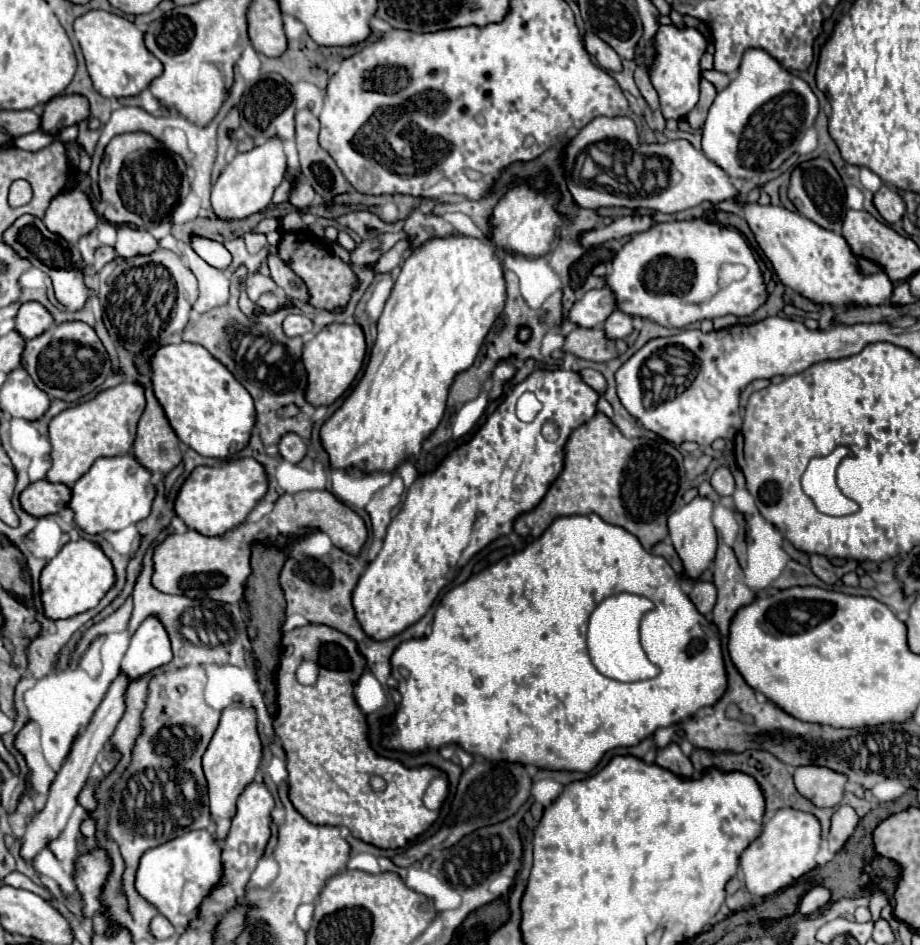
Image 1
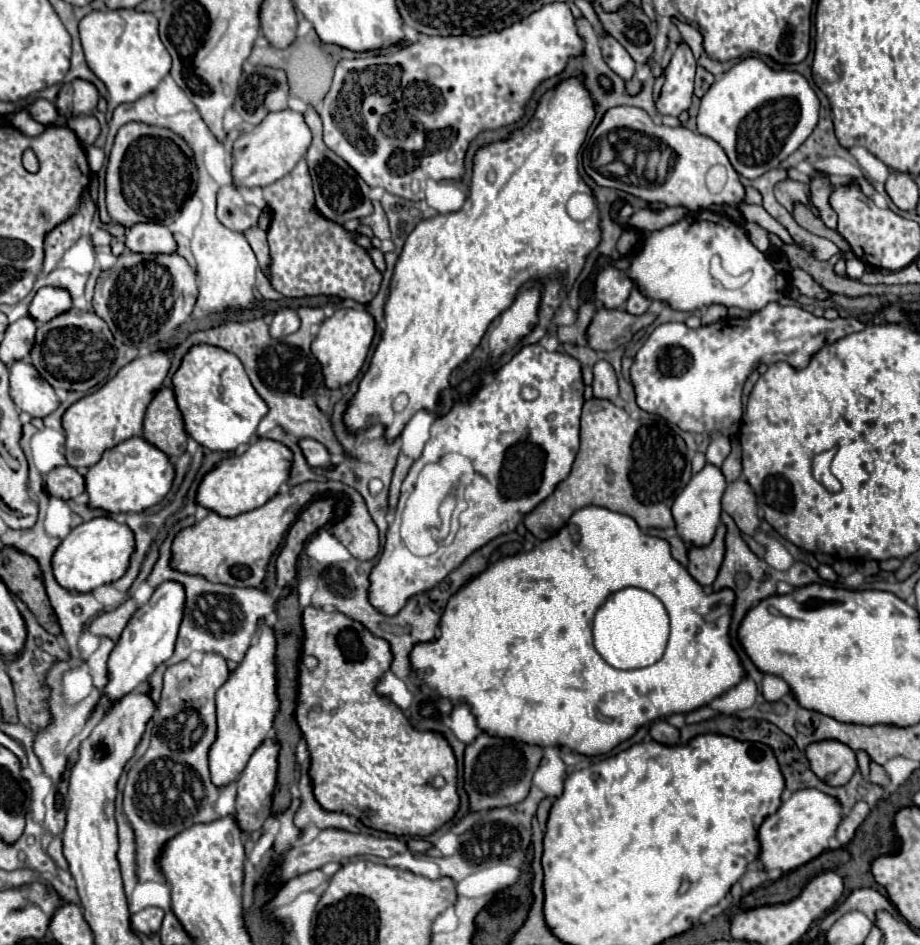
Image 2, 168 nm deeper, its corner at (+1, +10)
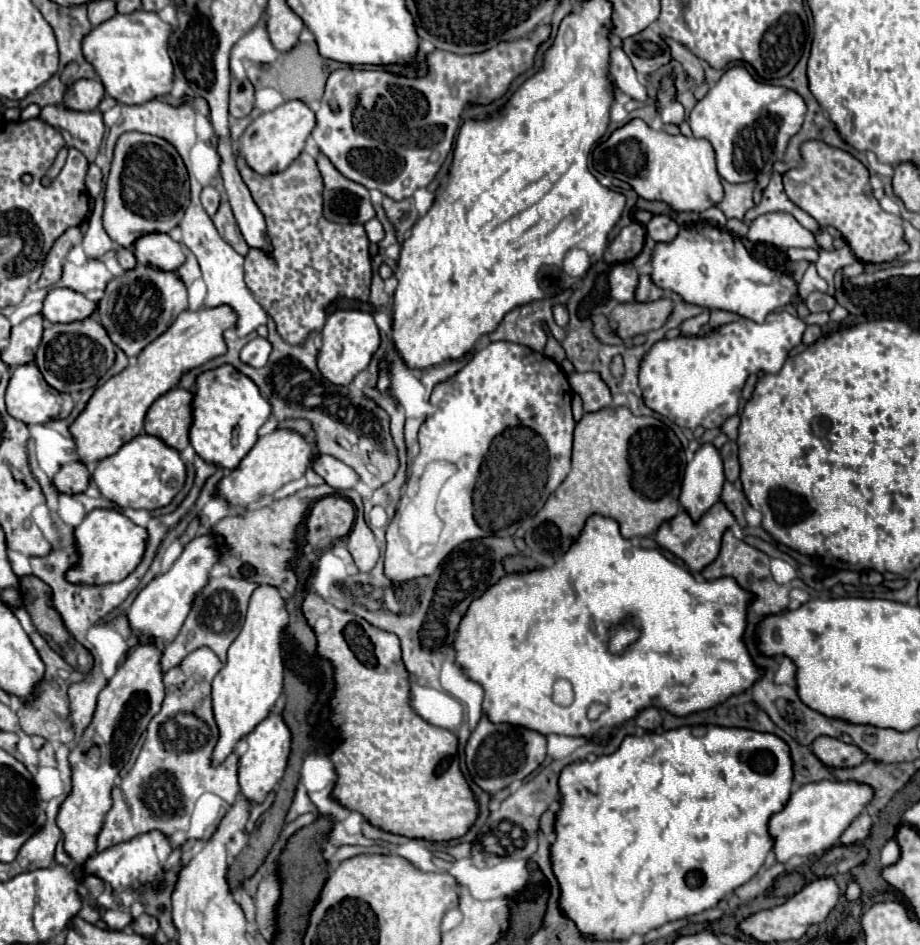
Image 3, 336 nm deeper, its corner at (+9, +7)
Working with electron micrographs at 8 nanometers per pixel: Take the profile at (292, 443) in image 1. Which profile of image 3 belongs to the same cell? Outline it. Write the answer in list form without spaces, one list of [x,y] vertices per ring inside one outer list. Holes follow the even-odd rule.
[[[317,455],[313,459],[311,467],[315,469],[317,475],[321,475],[325,479],[327,485],[331,485],[335,489],[351,489],[359,481],[359,475],[351,467],[347,467],[345,463],[341,463],[339,459],[335,459],[331,455]]]

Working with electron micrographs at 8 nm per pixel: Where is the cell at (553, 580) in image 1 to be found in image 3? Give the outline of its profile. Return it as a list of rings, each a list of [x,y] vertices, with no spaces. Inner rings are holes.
[[[591,515],[585,521],[585,527],[579,533],[577,541],[566,553],[557,557],[551,567],[537,567],[535,571],[529,571],[529,573],[505,575],[497,583],[487,587],[487,591],[481,597],[473,599],[471,605],[467,607],[457,631],[455,631],[453,649],[455,649],[455,661],[463,669],[463,673],[473,683],[483,687],[483,691],[485,691],[483,715],[489,717],[491,723],[509,723],[509,725],[517,725],[517,727],[525,727],[525,729],[543,733],[543,735],[555,733],[555,735],[565,735],[565,737],[585,737],[585,739],[591,739],[591,741],[607,743],[611,739],[613,731],[619,725],[623,725],[625,721],[637,717],[643,709],[657,707],[657,709],[665,709],[673,715],[683,717],[683,715],[689,715],[689,713],[695,713],[695,711],[711,709],[711,707],[723,703],[727,697],[743,693],[745,689],[749,689],[761,677],[761,671],[753,665],[753,661],[747,655],[747,649],[743,645],[745,613],[747,613],[747,593],[743,593],[743,589],[739,589],[739,585],[735,585],[735,581],[731,581],[731,577],[723,577],[719,581],[697,581],[687,569],[675,565],[673,561],[669,561],[659,551],[635,547],[629,539],[625,539],[621,535],[619,523],[615,519],[603,517],[603,515]],[[627,613],[631,613],[637,619],[643,637],[631,647],[631,651],[623,653],[623,657],[611,657],[611,653],[607,653],[607,629],[611,625],[615,625],[615,621],[623,619],[623,615],[627,615]],[[557,679],[567,679],[573,685],[575,701],[569,707],[561,707],[561,705],[555,705],[551,701],[553,683]],[[595,701],[605,703],[607,711],[599,717],[599,721],[589,721],[587,719],[587,707]]]

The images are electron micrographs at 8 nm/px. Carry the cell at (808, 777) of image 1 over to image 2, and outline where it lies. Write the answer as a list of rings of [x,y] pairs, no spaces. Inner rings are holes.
[[[813,742],[805,754],[813,772],[831,786],[847,784],[857,770],[855,752],[849,746],[843,746],[843,742]]]

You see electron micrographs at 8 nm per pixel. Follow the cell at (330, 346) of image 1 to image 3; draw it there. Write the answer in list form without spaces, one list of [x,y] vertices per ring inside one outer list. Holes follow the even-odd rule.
[[[335,311],[327,317],[325,327],[321,331],[321,349],[317,353],[317,365],[319,371],[327,381],[333,385],[349,385],[357,373],[361,373],[373,353],[379,347],[379,329],[371,317],[371,313],[365,311]]]

